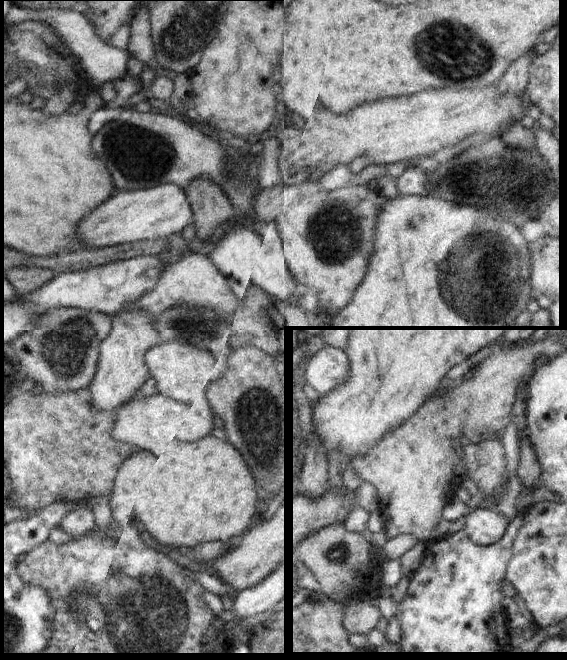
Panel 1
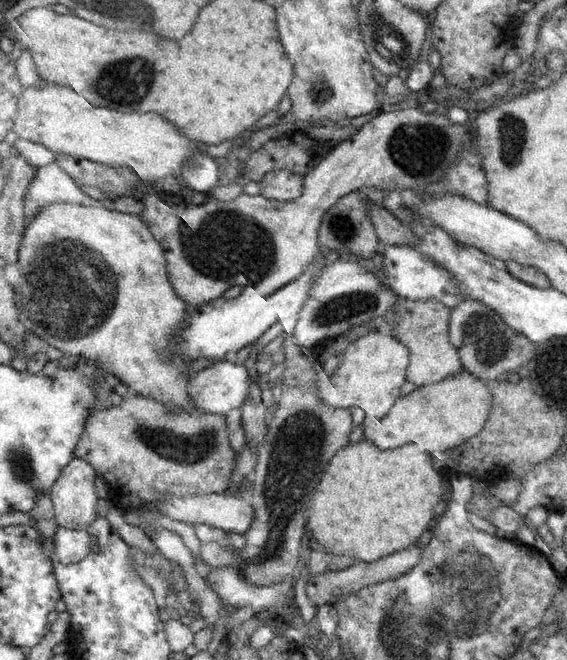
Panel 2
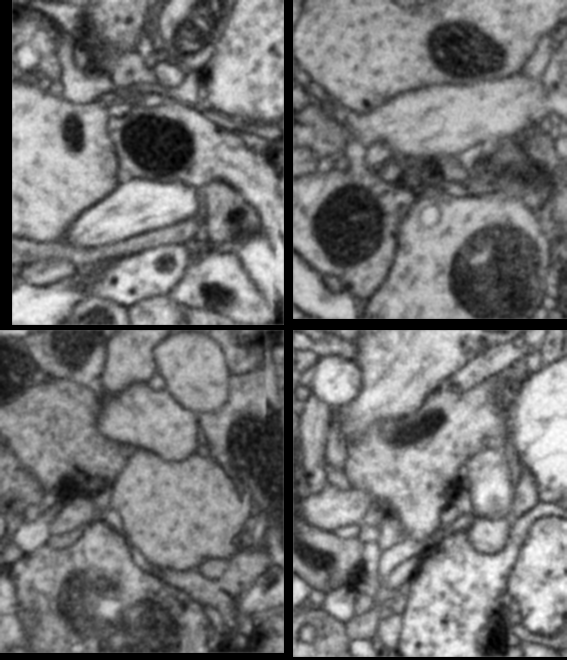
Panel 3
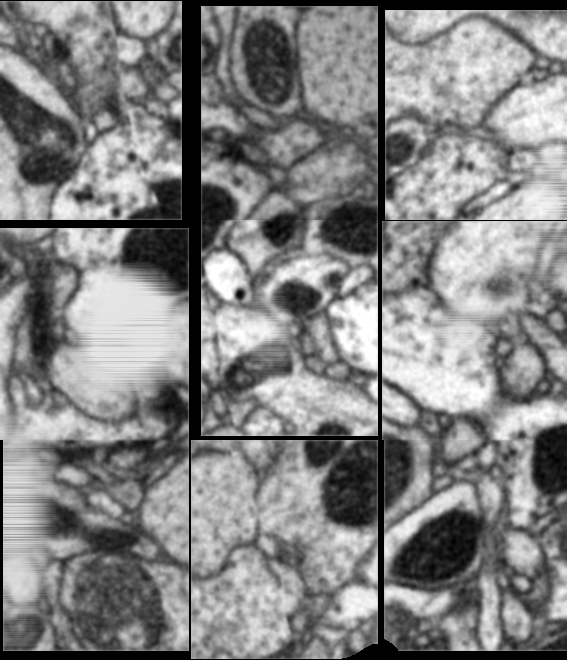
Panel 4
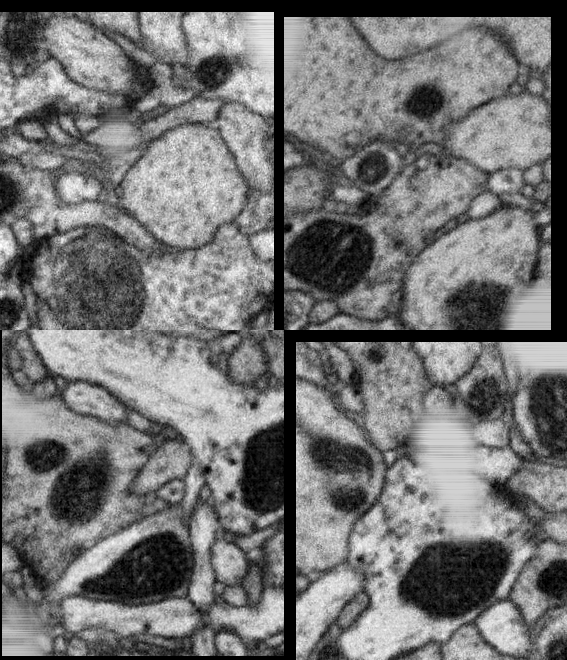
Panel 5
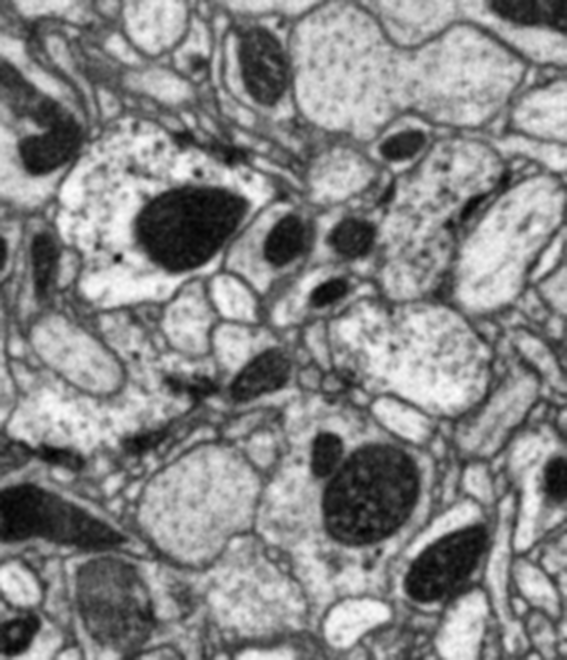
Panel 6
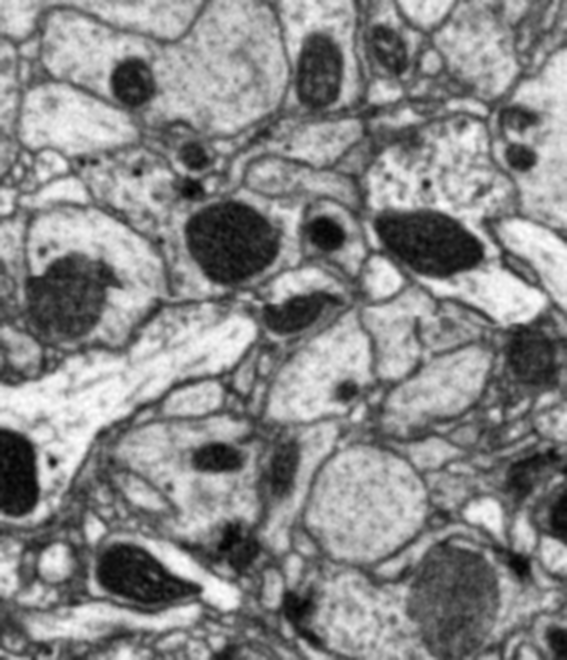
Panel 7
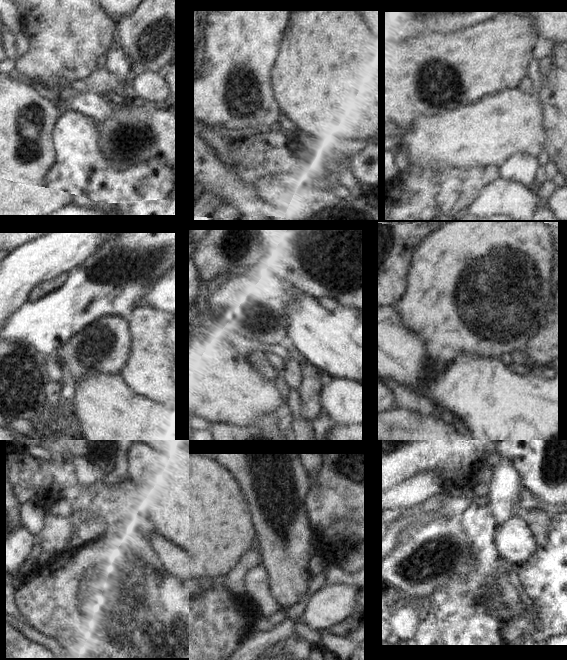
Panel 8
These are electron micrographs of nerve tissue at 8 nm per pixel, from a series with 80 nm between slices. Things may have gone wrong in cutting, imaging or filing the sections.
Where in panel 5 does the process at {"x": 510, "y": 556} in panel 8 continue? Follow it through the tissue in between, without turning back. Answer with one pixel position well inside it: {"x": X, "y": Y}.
{"x": 231, "y": 563}

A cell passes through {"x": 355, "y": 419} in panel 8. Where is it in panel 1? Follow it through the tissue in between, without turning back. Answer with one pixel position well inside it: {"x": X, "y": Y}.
{"x": 327, "y": 370}

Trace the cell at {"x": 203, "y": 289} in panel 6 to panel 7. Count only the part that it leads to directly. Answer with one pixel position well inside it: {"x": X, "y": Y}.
{"x": 389, "y": 320}

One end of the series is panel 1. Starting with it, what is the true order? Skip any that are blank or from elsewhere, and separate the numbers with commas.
1, 3, 2, 8, 7, 5, 4, 6

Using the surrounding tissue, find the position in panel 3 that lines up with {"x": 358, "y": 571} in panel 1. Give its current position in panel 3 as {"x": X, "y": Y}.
{"x": 354, "y": 578}

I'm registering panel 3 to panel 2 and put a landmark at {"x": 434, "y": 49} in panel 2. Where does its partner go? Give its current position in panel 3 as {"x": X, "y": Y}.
{"x": 150, "y": 46}

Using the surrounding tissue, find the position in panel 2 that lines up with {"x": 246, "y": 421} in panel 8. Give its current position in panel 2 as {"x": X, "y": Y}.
{"x": 313, "y": 408}

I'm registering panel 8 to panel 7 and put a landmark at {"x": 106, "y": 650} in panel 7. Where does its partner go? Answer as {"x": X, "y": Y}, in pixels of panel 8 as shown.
{"x": 472, "y": 631}

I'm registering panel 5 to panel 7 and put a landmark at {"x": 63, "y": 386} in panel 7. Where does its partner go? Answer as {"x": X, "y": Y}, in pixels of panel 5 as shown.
{"x": 212, "y": 382}

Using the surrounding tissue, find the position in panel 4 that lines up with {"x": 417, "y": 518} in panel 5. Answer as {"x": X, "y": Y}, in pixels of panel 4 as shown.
{"x": 117, "y": 188}

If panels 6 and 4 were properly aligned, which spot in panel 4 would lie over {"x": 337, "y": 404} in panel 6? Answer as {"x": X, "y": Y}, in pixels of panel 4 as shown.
{"x": 345, "y": 389}

